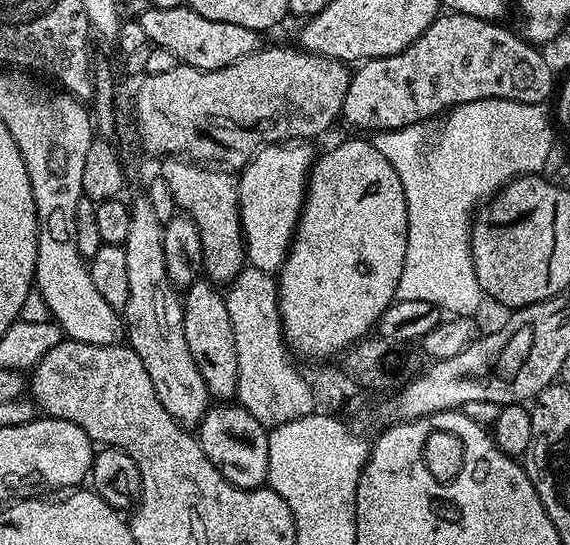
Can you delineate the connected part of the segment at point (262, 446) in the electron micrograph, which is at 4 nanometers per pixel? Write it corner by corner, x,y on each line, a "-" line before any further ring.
238,404
212,405
197,427
197,437
205,456
218,468
221,476
225,476
225,480
229,480
234,486
240,486
242,490
254,490
266,483
269,468
268,433
267,428
259,424
243,406

